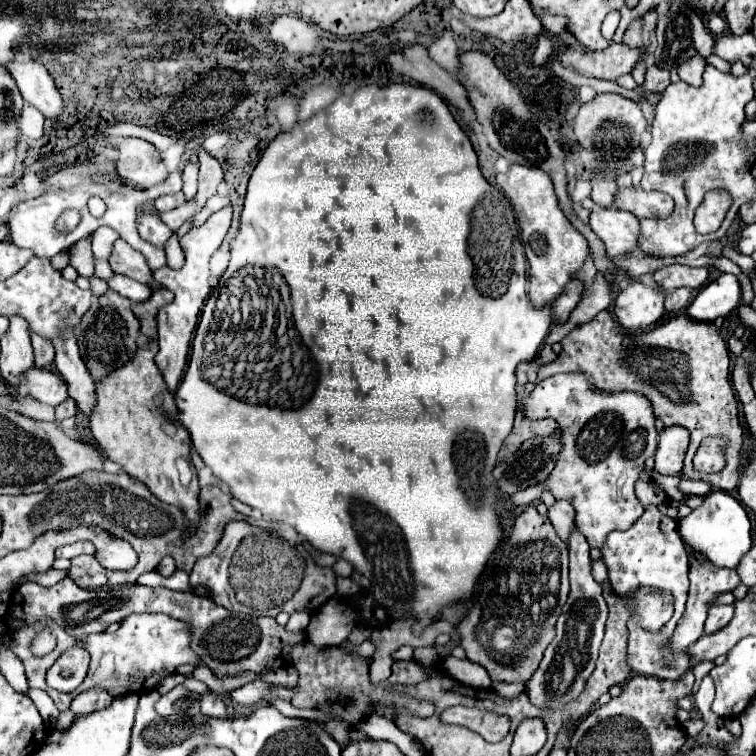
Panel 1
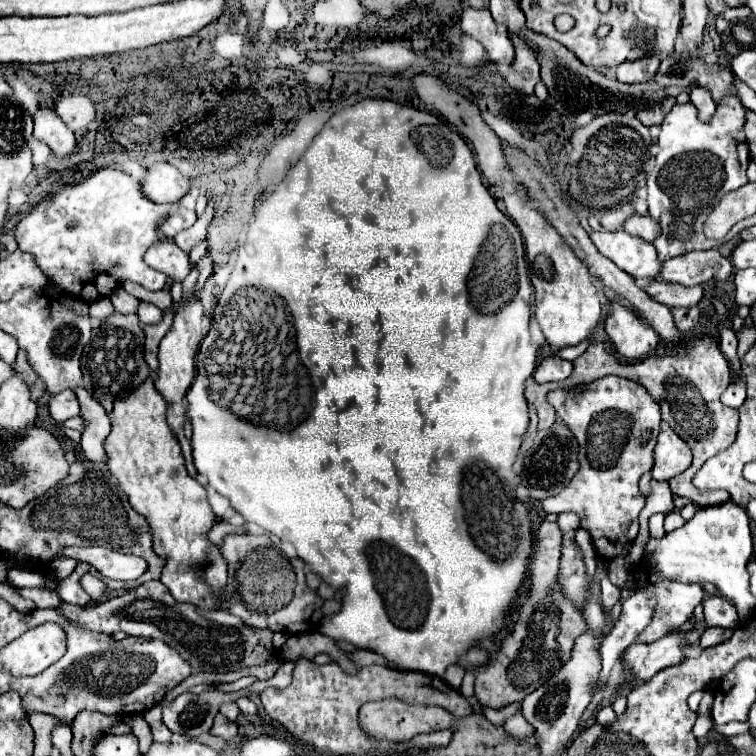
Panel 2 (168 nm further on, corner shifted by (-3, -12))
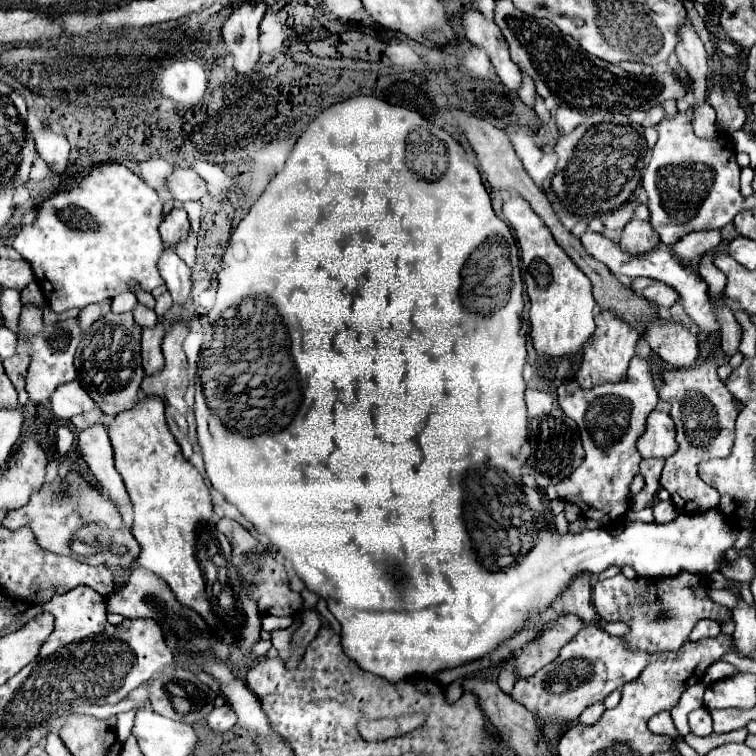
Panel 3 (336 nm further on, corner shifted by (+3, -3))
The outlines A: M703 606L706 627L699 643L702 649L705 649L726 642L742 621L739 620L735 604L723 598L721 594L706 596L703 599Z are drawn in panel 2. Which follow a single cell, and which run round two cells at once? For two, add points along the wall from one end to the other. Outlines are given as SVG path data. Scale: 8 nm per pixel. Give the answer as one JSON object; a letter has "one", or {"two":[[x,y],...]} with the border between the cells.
{"A":{"two":[[706,626],[722,626],[733,629]]}}

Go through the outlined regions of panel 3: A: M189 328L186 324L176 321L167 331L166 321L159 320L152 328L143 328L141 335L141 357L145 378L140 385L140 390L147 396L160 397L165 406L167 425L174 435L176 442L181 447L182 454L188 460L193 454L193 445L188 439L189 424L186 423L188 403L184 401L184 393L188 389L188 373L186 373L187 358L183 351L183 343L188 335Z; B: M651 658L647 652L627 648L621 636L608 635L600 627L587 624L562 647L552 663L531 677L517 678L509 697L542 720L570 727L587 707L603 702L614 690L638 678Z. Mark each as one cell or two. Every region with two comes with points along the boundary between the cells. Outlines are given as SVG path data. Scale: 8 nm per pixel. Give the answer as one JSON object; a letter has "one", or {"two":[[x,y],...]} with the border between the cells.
{"A":{"two":[[167,331],[162,337],[160,345],[164,359],[163,368],[160,372],[145,376]]},"B":"one"}

